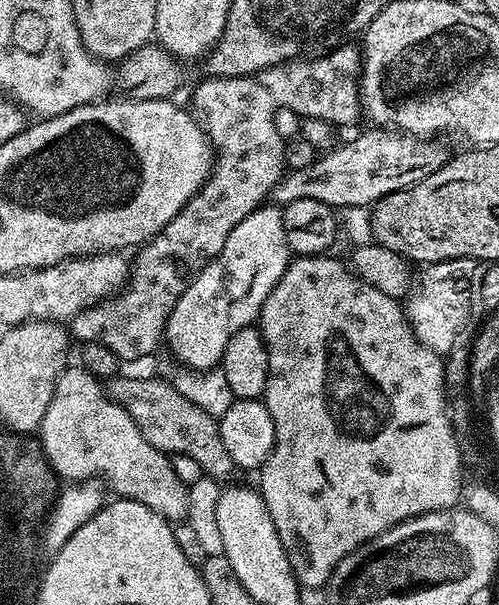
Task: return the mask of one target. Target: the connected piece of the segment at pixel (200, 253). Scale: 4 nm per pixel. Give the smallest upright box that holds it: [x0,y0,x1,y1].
[70,42,362,362]

